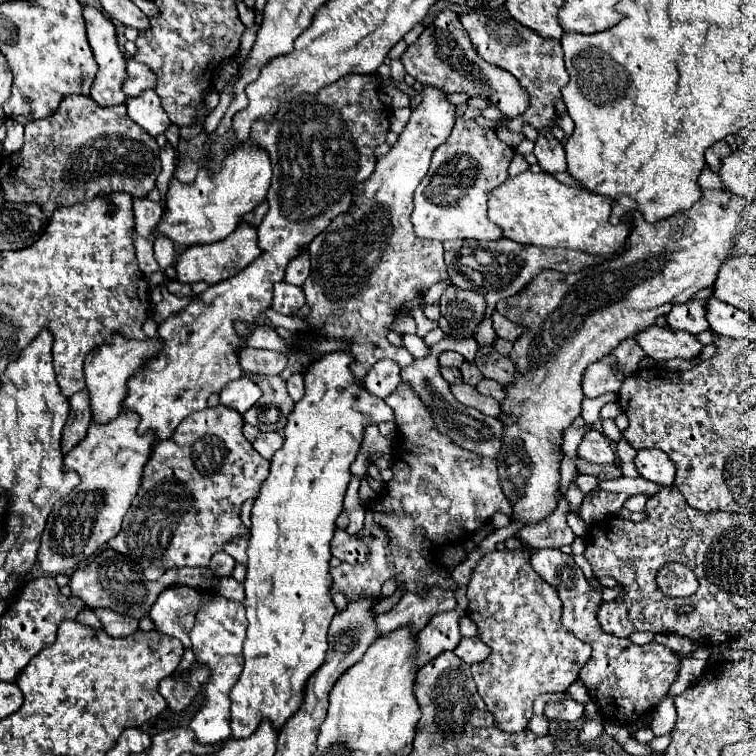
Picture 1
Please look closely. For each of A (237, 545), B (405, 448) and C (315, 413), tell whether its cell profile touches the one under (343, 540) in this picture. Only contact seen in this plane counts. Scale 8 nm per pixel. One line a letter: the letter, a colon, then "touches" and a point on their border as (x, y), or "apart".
A: apart
B: touches (366, 556)
C: touches (330, 542)

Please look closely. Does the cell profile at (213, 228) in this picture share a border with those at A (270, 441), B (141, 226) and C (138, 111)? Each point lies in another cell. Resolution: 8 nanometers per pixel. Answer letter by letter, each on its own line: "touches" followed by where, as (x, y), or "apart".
A: apart
B: touches (158, 222)
C: apart

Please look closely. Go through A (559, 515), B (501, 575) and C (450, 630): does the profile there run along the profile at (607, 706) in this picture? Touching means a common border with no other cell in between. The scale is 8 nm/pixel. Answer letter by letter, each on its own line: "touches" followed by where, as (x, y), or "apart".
A: touches (545, 548)
B: touches (561, 612)
C: apart

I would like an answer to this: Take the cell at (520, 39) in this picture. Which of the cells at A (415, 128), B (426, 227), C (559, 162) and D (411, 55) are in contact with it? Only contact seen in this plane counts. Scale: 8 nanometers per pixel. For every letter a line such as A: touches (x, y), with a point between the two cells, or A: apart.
A: apart
B: touches (479, 125)
C: touches (552, 134)
D: touches (498, 67)

